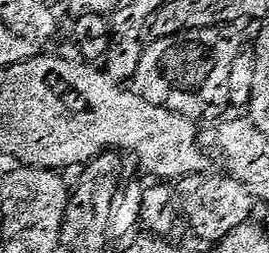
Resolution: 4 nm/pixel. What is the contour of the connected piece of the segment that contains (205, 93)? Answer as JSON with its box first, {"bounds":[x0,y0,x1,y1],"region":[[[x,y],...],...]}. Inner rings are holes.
{"bounds":[136,24,242,120],"region":[[[232,24],[207,26],[201,30],[187,30],[178,36],[149,41],[136,69],[136,93],[150,104],[193,120],[219,119],[219,114],[230,106],[230,68],[234,68],[234,56],[238,56],[242,45],[236,30],[239,29]]]}

